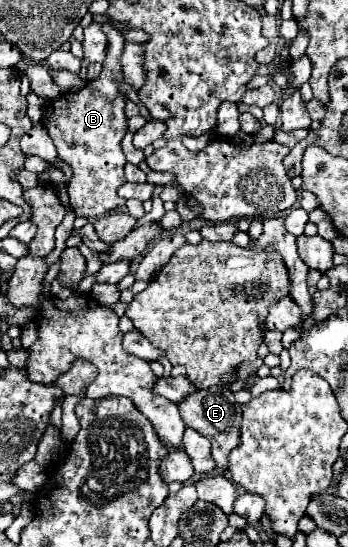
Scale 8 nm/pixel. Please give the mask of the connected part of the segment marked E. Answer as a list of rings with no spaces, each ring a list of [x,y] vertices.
[[[208,389],[208,391],[200,391],[194,393],[190,397],[186,397],[186,401],[182,401],[180,405],[182,411],[182,419],[188,427],[196,429],[198,433],[206,435],[208,441],[212,443],[212,457],[216,461],[216,469],[218,471],[226,471],[228,469],[228,455],[232,449],[236,449],[240,445],[240,423],[242,423],[242,411],[240,405],[236,403],[234,395],[226,389]]]

